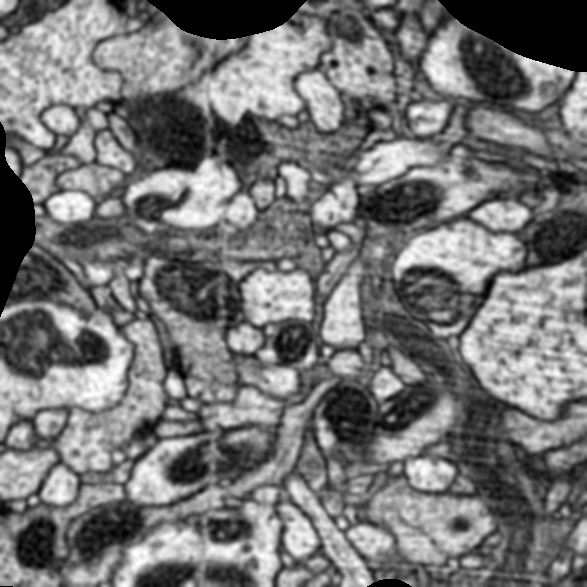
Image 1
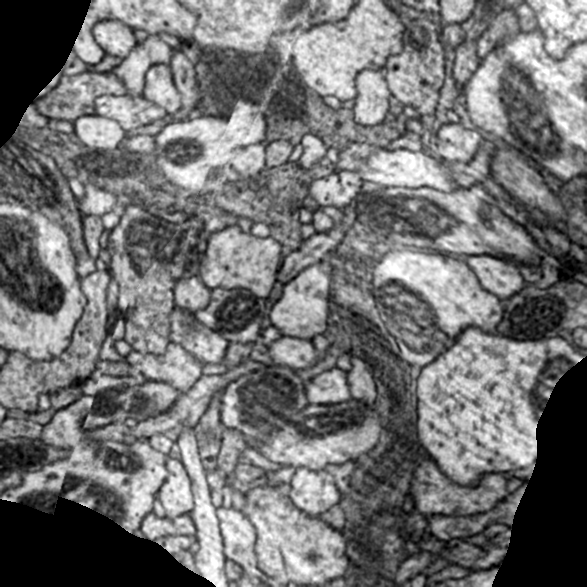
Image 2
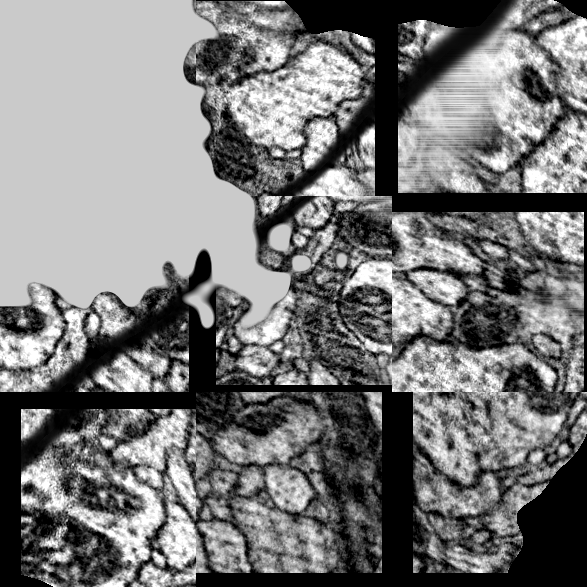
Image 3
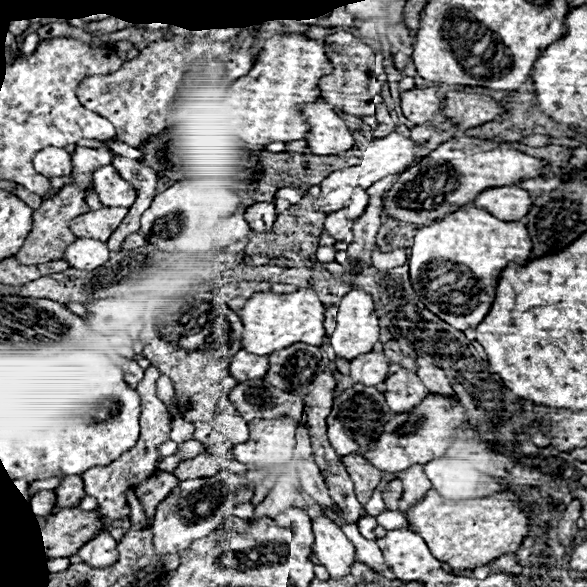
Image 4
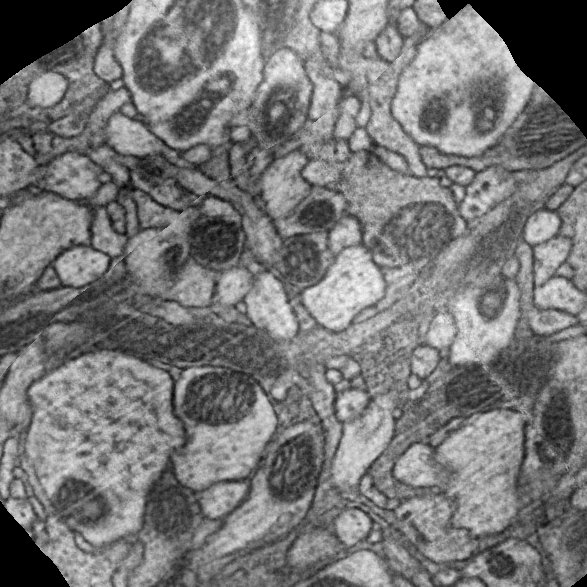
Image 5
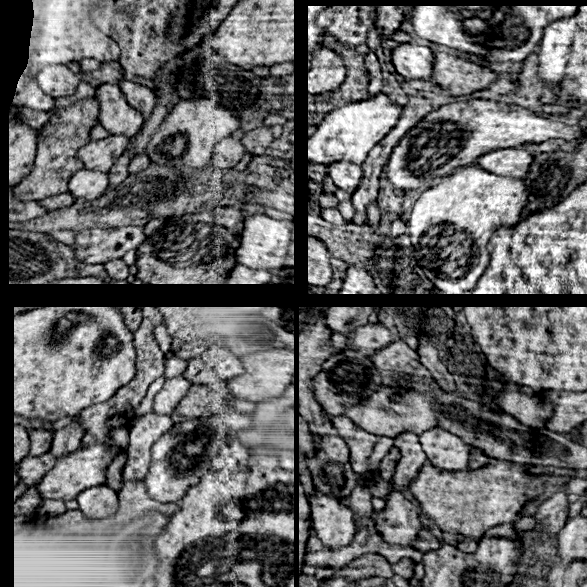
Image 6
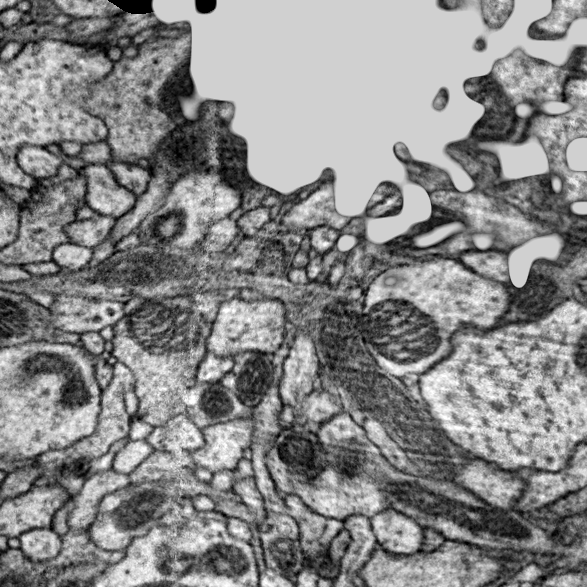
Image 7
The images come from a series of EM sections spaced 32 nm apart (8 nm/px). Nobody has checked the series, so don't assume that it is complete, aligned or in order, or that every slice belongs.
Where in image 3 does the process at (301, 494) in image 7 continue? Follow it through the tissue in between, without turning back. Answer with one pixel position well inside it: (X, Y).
(267, 434)

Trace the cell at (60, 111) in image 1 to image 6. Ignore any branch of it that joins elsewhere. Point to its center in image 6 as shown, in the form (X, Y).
(56, 81)

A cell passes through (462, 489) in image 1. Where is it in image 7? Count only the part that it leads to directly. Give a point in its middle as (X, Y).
(432, 539)

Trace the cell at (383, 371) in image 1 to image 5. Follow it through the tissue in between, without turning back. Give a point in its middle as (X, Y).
(192, 286)

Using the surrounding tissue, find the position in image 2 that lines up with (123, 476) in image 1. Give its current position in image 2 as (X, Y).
(44, 419)

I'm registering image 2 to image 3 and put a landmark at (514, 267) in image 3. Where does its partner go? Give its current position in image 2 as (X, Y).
(573, 261)

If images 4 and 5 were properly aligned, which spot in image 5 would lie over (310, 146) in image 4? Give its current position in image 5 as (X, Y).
(426, 446)

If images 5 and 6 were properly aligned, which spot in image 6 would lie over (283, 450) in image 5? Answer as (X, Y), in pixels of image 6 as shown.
(426, 171)

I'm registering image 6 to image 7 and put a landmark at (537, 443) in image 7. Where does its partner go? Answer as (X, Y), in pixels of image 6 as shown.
(563, 364)

